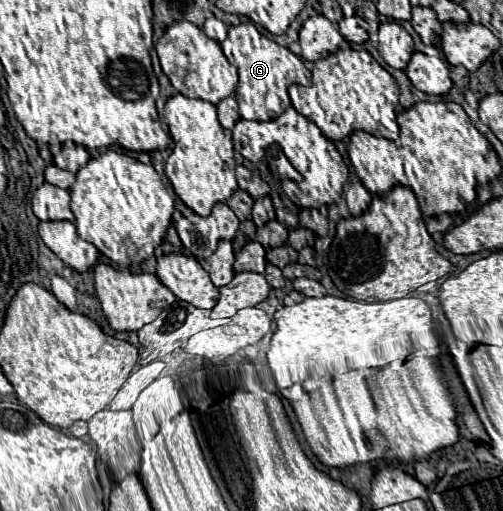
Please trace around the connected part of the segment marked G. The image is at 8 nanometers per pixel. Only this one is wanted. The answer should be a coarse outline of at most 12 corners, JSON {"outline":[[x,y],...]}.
{"outline":[[247,21],[221,48],[243,119],[269,121],[311,85],[303,59]]}

